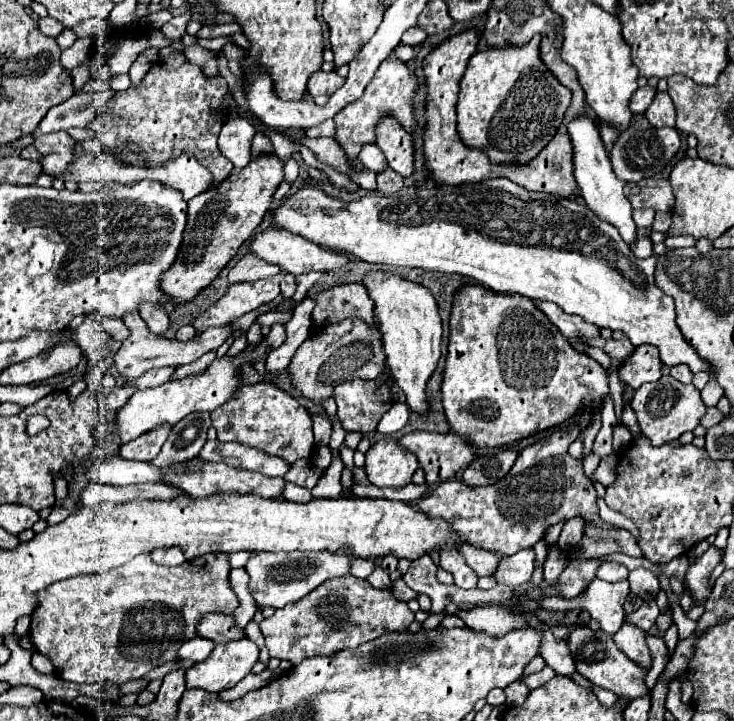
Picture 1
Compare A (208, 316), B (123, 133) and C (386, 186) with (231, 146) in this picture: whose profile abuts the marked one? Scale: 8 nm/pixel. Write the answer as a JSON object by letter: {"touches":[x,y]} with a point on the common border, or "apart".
{"A":"apart","B":{"touches":[220,150]},"C":"apart"}

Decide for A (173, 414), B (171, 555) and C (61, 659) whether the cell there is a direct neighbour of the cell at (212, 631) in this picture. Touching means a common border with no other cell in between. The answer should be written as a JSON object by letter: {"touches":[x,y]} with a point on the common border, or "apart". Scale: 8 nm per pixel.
{"A":"apart","B":"apart","C":{"touches":[207,613]}}

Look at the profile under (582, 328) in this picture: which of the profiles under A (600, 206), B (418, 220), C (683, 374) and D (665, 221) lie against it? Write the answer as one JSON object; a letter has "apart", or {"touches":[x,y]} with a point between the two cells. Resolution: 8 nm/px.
{"A":"apart","B":{"touches":[568,312]},"C":"apart","D":"apart"}

